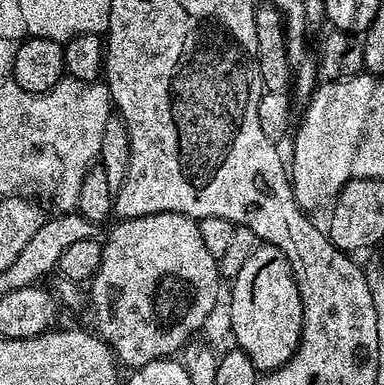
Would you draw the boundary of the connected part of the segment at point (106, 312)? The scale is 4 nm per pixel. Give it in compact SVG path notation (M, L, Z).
M175 212L118 220L102 244L102 261L88 281L88 308L94 311L97 335L114 351L119 365L143 368L153 360L181 353L194 331L209 318L218 304L219 261L208 252L198 229L199 221Z

